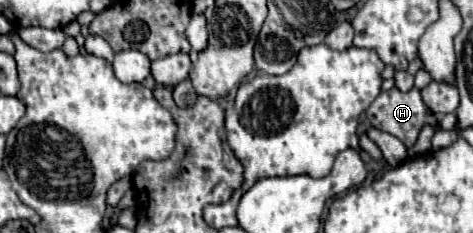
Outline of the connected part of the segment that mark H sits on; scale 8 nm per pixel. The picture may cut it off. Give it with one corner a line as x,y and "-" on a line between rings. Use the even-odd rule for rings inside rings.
397,88
385,90
367,110
367,118
373,128
393,134
407,148
417,142
417,136
425,124
437,124
435,114
427,110
417,88
411,88
409,92
401,92

